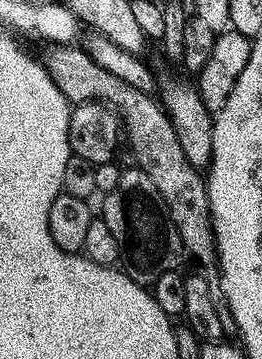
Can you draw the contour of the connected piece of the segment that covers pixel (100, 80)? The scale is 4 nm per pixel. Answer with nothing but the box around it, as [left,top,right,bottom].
[43,45,236,333]

